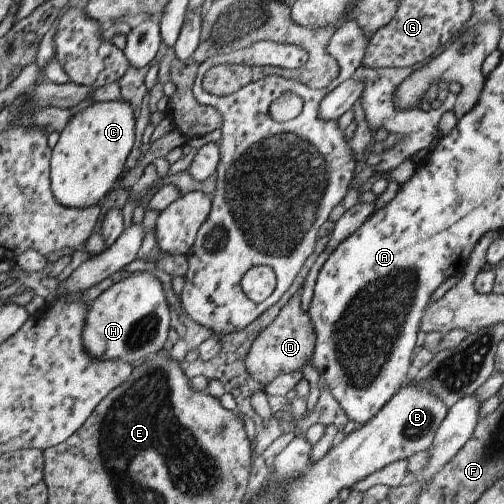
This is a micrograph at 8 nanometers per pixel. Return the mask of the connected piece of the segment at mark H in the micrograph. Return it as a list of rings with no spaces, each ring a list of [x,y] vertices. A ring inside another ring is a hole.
[[[141,267],[139,274],[120,280],[101,293],[89,305],[81,337],[83,347],[91,357],[100,361],[123,360],[132,364],[132,362],[145,362],[151,354],[164,348],[172,318],[170,317],[169,303],[166,300],[163,284],[152,273],[152,269],[152,267]]]

